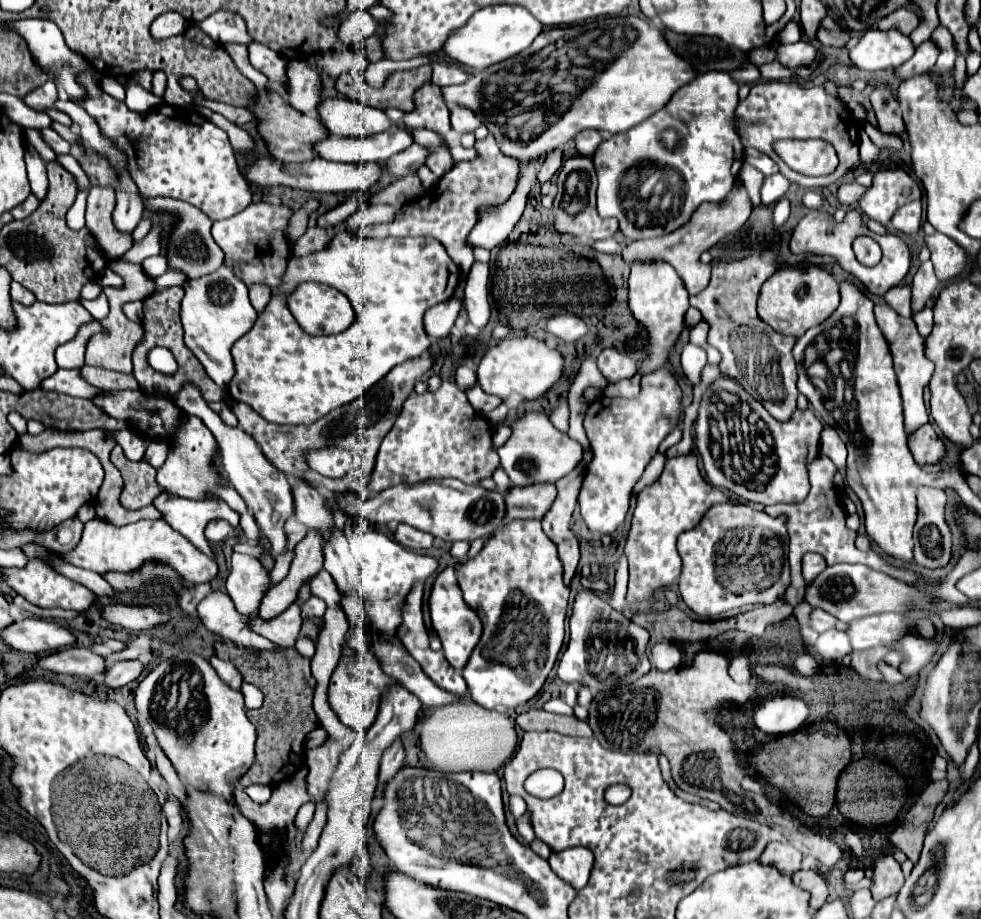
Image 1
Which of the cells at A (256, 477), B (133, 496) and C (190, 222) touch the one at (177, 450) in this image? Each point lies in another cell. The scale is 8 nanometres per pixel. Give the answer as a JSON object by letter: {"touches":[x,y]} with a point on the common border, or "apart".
{"A":{"touches":[241,499]},"B":{"touches":[157,480]},"C":"apart"}

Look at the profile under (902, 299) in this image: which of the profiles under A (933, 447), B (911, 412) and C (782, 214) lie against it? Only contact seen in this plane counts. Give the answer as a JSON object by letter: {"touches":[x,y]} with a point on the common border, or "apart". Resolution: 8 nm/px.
{"A":"apart","B":{"touches":[896,311]},"C":"apart"}

